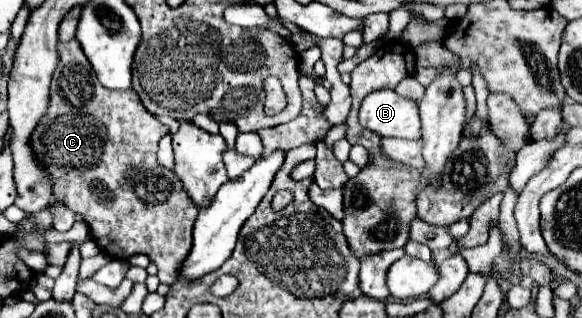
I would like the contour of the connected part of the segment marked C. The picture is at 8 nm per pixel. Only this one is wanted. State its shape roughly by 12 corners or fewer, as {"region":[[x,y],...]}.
{"region":[[58,44],[30,134],[104,254],[178,280],[198,210],[158,120]]}

